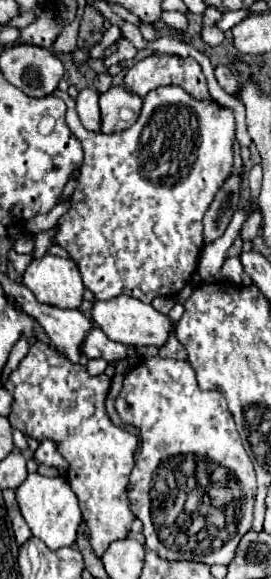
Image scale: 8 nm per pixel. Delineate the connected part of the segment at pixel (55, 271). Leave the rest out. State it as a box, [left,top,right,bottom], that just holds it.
[23,254,85,308]

